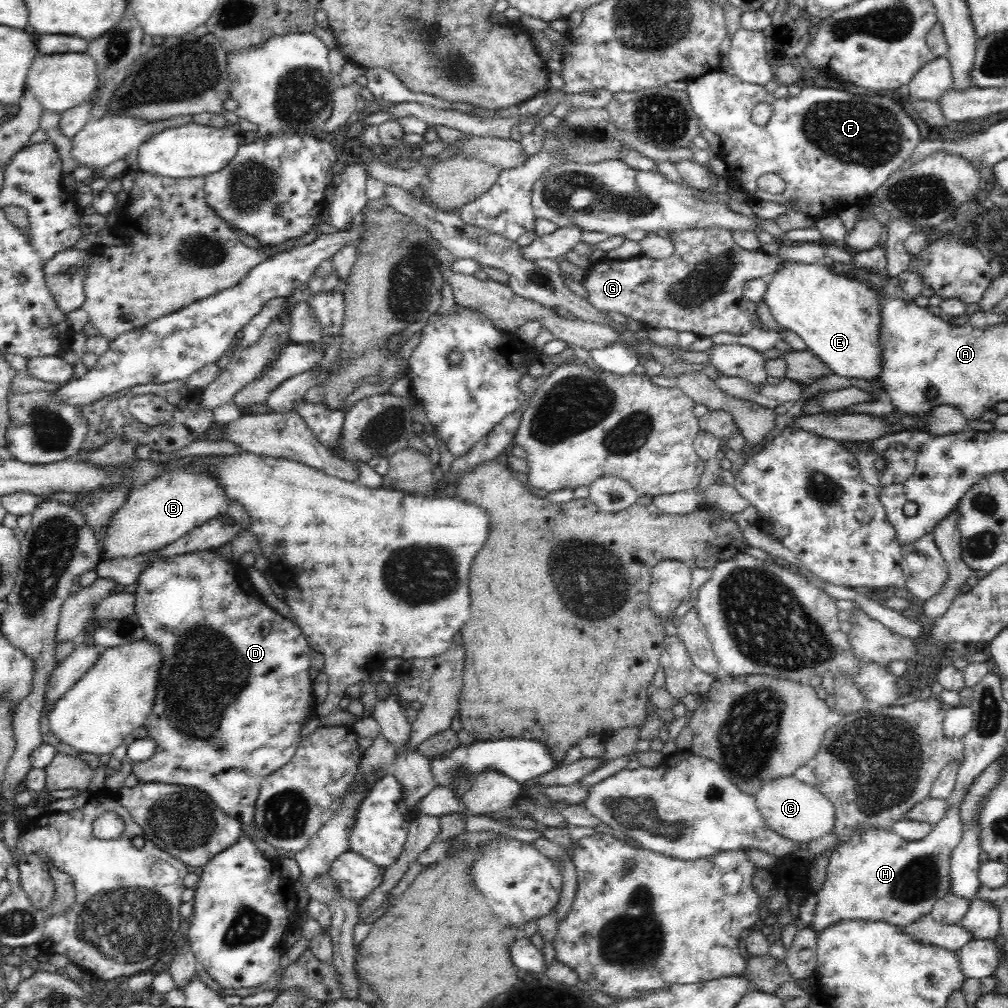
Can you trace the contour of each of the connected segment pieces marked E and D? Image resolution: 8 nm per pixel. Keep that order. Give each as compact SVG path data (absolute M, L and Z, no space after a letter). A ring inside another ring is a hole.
M784 261L767 280L761 300L768 307L770 316L776 321L778 328L797 334L804 341L807 350L831 368L833 374L861 380L879 375L881 362L877 330L881 318L877 294L873 288L866 288L862 282L841 275L825 264Z
M200 550L200 552L188 552L188 554L180 554L180 556L172 556L172 558L160 558L154 562L154 566L150 566L138 578L136 584L138 584L138 588L135 592L135 596L137 596L135 614L138 615L140 628L144 633L141 640L156 647L156 651L162 657L162 664L157 670L159 673L157 674L153 705L148 719L143 725L147 731L147 737L155 742L154 752L146 760L132 761L131 774L142 784L144 782L159 782L160 784L187 786L201 790L226 814L238 819L244 828L251 826L261 782L264 782L264 779L279 767L292 760L301 741L299 735L302 727L307 720L316 715L314 684L308 672L315 654L300 628L264 603L255 588L247 581L244 568L239 563L222 558L219 554Z

